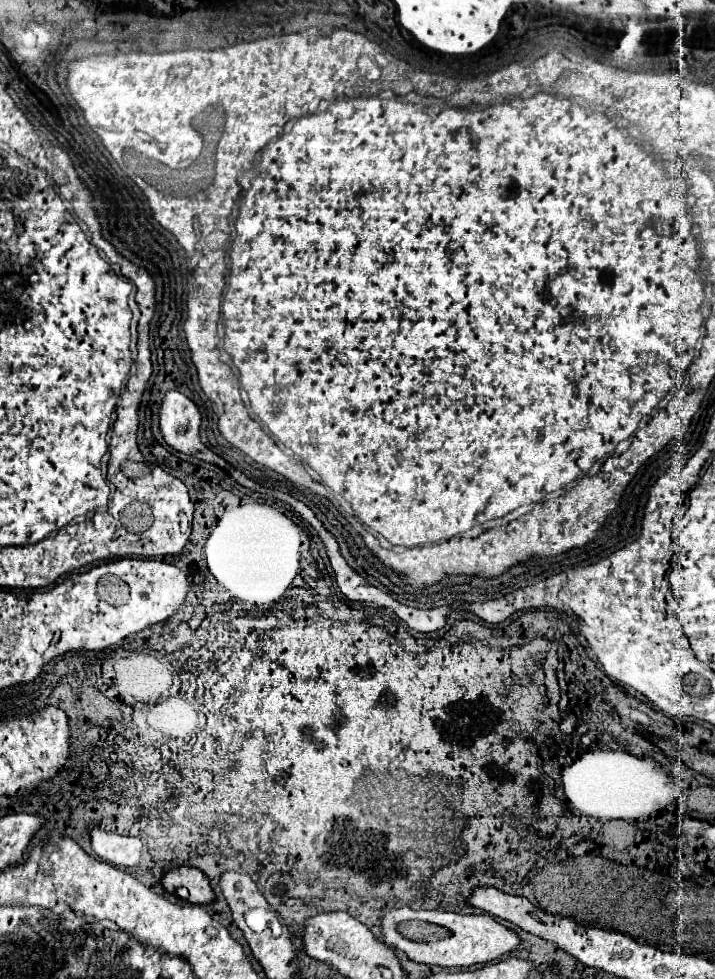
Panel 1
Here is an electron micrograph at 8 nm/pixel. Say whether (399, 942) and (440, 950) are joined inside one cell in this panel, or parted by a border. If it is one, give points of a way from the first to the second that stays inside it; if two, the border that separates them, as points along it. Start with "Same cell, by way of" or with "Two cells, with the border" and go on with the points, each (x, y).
Same cell, by way of (420, 956)

